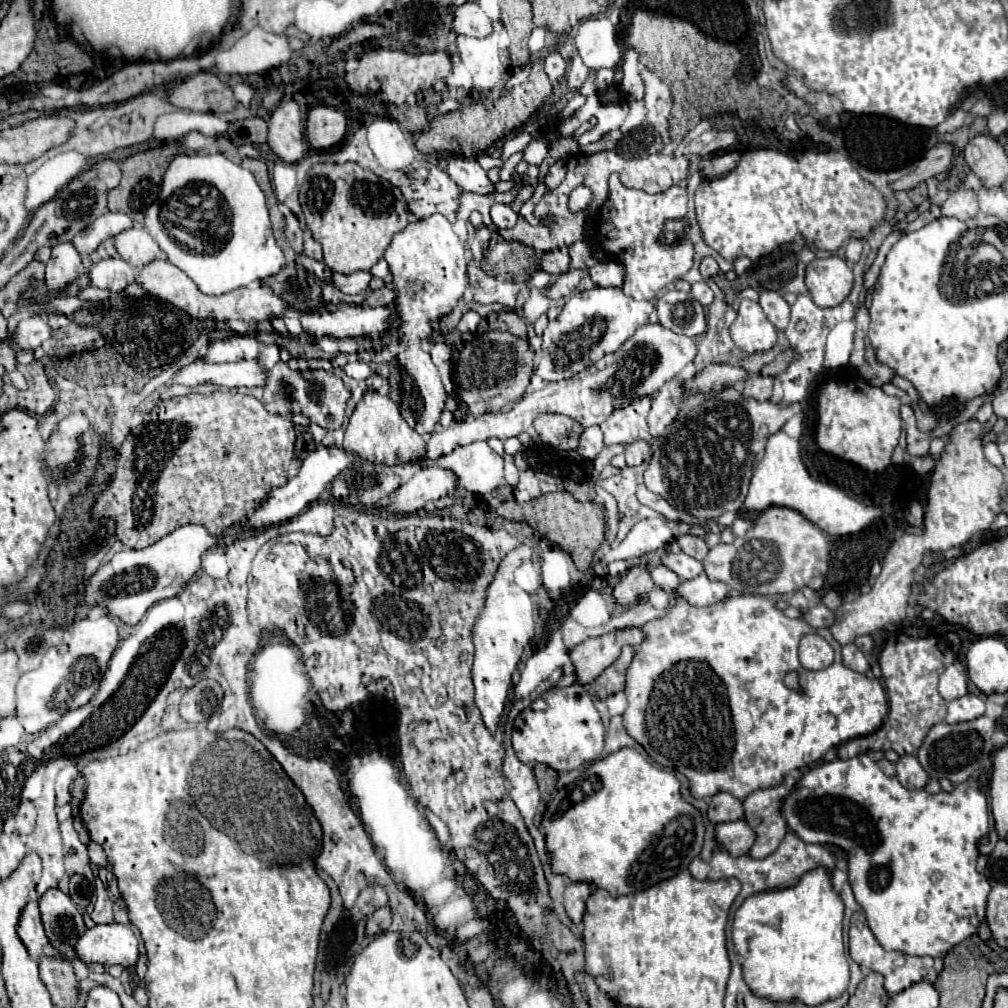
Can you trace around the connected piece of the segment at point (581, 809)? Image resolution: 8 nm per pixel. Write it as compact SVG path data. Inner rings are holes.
M624 747L616 753L610 753L606 755L604 759L592 763L580 777L578 781L566 785L564 789L560 789L556 793L556 797L552 799L552 803L548 805L546 813L544 813L544 819L542 819L542 829L546 831L546 849L550 853L550 859L552 859L552 869L556 873L562 873L566 875L570 881L586 881L586 883L594 883L614 895L628 895L628 893L636 893L640 889L646 889L658 881L664 881L668 877L674 877L676 873L688 869L690 861L694 857L700 855L702 851L702 845L704 845L704 833L706 833L706 827L704 827L704 817L700 813L698 807L690 805L688 801L684 801L684 797L680 795L680 781L676 777L676 771L671 768L663 767L656 762L653 762L648 757L640 755L638 751L630 749L630 747Z

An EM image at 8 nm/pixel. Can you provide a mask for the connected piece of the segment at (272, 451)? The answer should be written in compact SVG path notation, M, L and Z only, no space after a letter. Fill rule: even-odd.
M214 391L210 395L198 395L198 393L190 393L186 397L174 397L174 399L168 399L168 401L160 401L144 419L142 425L138 425L136 429L130 431L130 435L126 437L126 441L122 443L120 447L120 453L116 457L116 473L112 475L112 481L106 485L106 489L96 497L94 505L92 505L92 519L102 519L102 517L114 517L116 519L116 537L118 541L122 541L124 545L132 547L132 549L144 549L144 547L150 547L154 545L156 541L160 541L162 537L170 535L172 531L176 531L178 527L182 525L188 525L188 523L196 523L196 525L206 525L212 533L220 531L220 529L226 529L230 527L232 523L244 519L246 515L250 515L258 501L266 497L266 493L272 489L272 487L280 487L284 485L288 479L286 479L286 471L288 471L288 465L294 457L294 441L296 441L296 431L294 431L294 423L288 419L288 417L274 417L270 415L264 405L252 397L252 395L240 395L240 393L230 393L230 391ZM176 423L180 423L180 433L182 433L182 439L178 441L178 447L176 447Z

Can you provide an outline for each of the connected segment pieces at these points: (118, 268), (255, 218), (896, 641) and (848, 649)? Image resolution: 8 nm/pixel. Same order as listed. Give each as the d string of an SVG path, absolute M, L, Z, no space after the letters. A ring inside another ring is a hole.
M104 259L90 269L88 279L90 279L90 285L98 289L120 291L134 281L134 267L130 267L122 259Z
M176 155L164 173L156 203L144 213L144 225L168 261L182 269L206 295L222 295L246 287L284 267L284 253L272 235L264 193L248 169L232 163L224 155Z
M898 635L888 639L886 647L880 653L880 667L882 667L882 677L886 683L886 693L888 693L888 703L890 703L890 713L882 727L874 731L872 735L852 739L844 745L840 745L838 755L840 759L850 759L858 753L864 753L868 749L874 751L888 751L894 749L898 755L910 755L916 753L928 735L928 731L936 723L944 723L946 719L946 701L938 693L938 677L940 671L946 669L948 663L952 663L956 657L952 649L934 637L906 637Z
M848 643L842 647L842 659L844 659L844 665L858 671L858 673L866 673L870 669L870 663L866 659L866 655L854 645L854 643Z

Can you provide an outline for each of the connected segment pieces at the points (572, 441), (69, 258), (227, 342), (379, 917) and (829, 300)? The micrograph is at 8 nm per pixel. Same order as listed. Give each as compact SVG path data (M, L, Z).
M550 413L538 415L534 419L534 427L542 441L564 451L576 449L578 437L582 433L582 427L566 415L550 415Z
M70 241L52 247L52 257L46 263L46 289L54 293L76 281L80 277L80 265L82 255Z
M235 334L226 339L212 342L203 359L209 363L254 359L260 353L260 349L262 349L262 343L258 341L258 337Z
M384 905L384 907L376 909L376 911L372 913L370 921L374 921L374 923L376 923L378 933L388 931L388 927L390 927L390 923L392 923L392 913L390 913L390 907L388 907L388 905Z
M836 255L816 257L806 267L806 287L818 307L840 305L852 289L852 269Z

